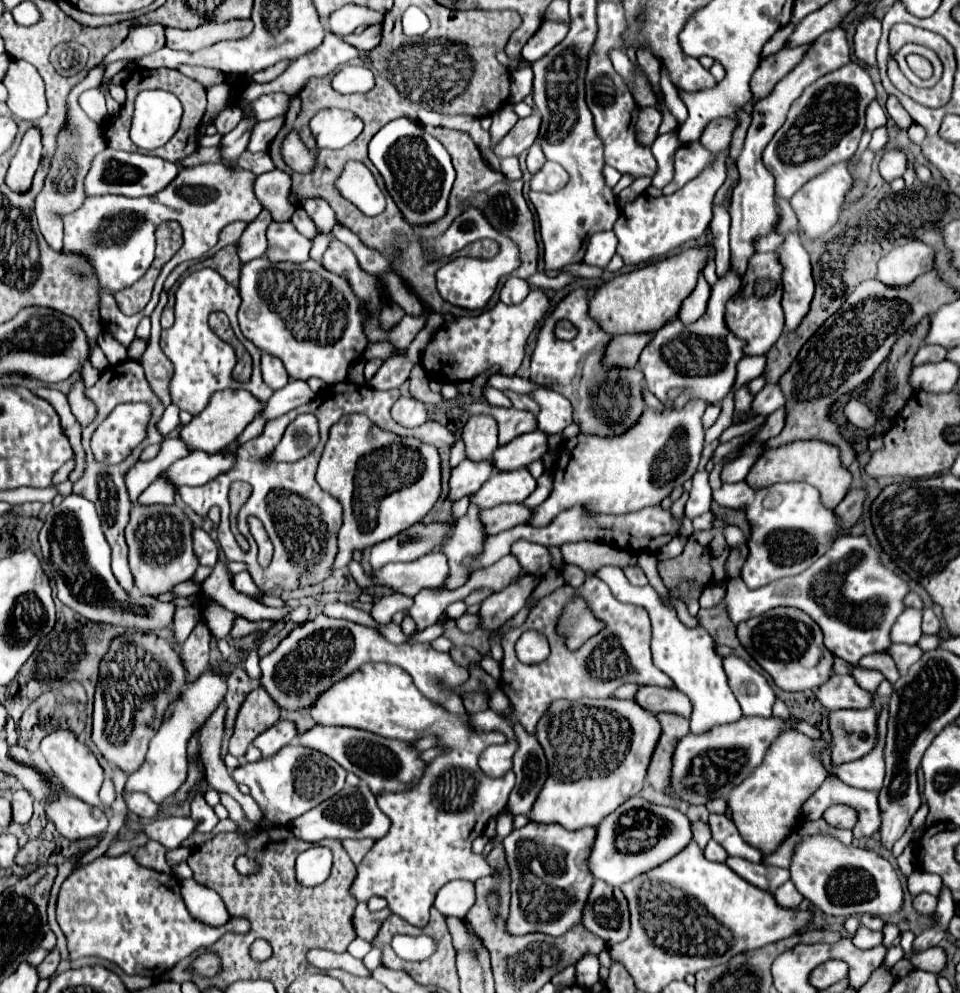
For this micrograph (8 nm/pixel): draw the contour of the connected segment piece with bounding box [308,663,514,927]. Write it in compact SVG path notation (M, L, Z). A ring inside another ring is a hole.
M366 663L356 673L344 677L344 681L338 681L338 685L332 685L332 689L326 689L310 707L310 717L318 725L342 725L342 727L354 727L364 729L370 733L376 733L380 737L388 739L400 739L400 741L414 741L426 735L438 735L438 743L450 747L450 753L436 757L420 785L410 791L402 793L384 793L378 797L378 807L390 817L392 825L386 837L378 839L374 847L368 851L368 855L358 865L358 877L352 883L352 895L356 901L368 901L370 897L378 895L388 901L390 911L406 919L408 923L416 927L424 927L428 923L428 909L434 903L434 897L442 885L446 885L452 879L466 879L470 883L476 883L480 877L486 877L490 873L488 863L484 861L484 855L472 853L472 841L484 831L490 817L498 815L506 803L508 795L514 787L514 775L508 773L502 779L488 779L480 767L478 757L488 745L504 743L506 737L502 733L474 733L468 729L466 715L458 717L452 713L446 713L442 707L428 701L412 683L408 673L400 667L388 665L388 663Z

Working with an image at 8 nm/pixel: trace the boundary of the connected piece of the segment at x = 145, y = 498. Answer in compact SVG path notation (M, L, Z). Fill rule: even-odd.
M158 477L148 489L144 489L138 503L140 505L172 505L174 495L176 495L176 485L168 485L168 481L162 481Z

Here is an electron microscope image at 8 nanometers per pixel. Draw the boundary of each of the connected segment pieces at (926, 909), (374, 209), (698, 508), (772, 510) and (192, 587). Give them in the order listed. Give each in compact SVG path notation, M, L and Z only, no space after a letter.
M920 893L914 897L914 909L920 915L930 915L936 911L936 897L928 895L928 893Z
M360 162L346 163L342 175L336 181L336 188L364 215L378 215L386 207L384 193L380 191L374 175Z
M700 471L694 475L694 485L690 489L690 497L686 501L684 515L688 519L694 519L702 513L710 511L710 501L712 501L712 489L708 485L708 473Z
M746 481L722 483L722 487L714 491L714 501L724 507L746 511L752 533L748 539L750 553L742 567L742 581L750 589L758 589L770 581L802 573L818 557L822 557L832 547L832 543L838 539L838 535L844 531L840 525L840 517L834 513L834 509L824 509L824 505L820 505L820 491L816 491L808 483L778 483L778 485L764 487L764 489L752 489Z
M192 580L178 584L172 592L179 597L187 597L192 594L197 594L201 590L202 583L196 583Z

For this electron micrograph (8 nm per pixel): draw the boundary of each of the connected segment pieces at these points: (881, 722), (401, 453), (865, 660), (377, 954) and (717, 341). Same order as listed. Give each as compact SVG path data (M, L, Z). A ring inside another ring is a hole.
M882 704L882 712L878 719L878 745L874 747L872 753L866 757L844 763L836 769L838 777L856 789L866 789L878 793L878 789L884 785L884 747L887 734L887 721L889 718L888 705Z
M344 415L332 425L328 445L322 453L316 481L336 497L344 509L344 523L338 532L338 553L332 569L342 569L352 559L354 549L372 547L398 535L436 505L442 491L440 455L436 445L400 437L372 425L364 415ZM360 493L360 497L356 497Z
M874 653L874 655L866 655L856 663L860 669L868 669L868 671L880 671L884 675L886 681L894 683L900 675L896 671L894 659L888 653Z
M374 947L374 949L364 957L364 965L366 965L370 971L374 971L376 967L380 967L380 965L382 965L382 949Z
M728 271L726 277L718 279L718 283L712 287L708 309L698 321L684 325L680 319L672 319L662 329L658 329L654 339L644 347L640 355L640 367L646 387L662 403L668 401L668 393L672 389L680 389L674 409L684 407L692 399L702 399L708 405L720 405L722 399L732 391L736 365L744 357L744 343L730 333L728 325L724 325L724 309L726 301L730 301L740 291L740 285L740 277Z

